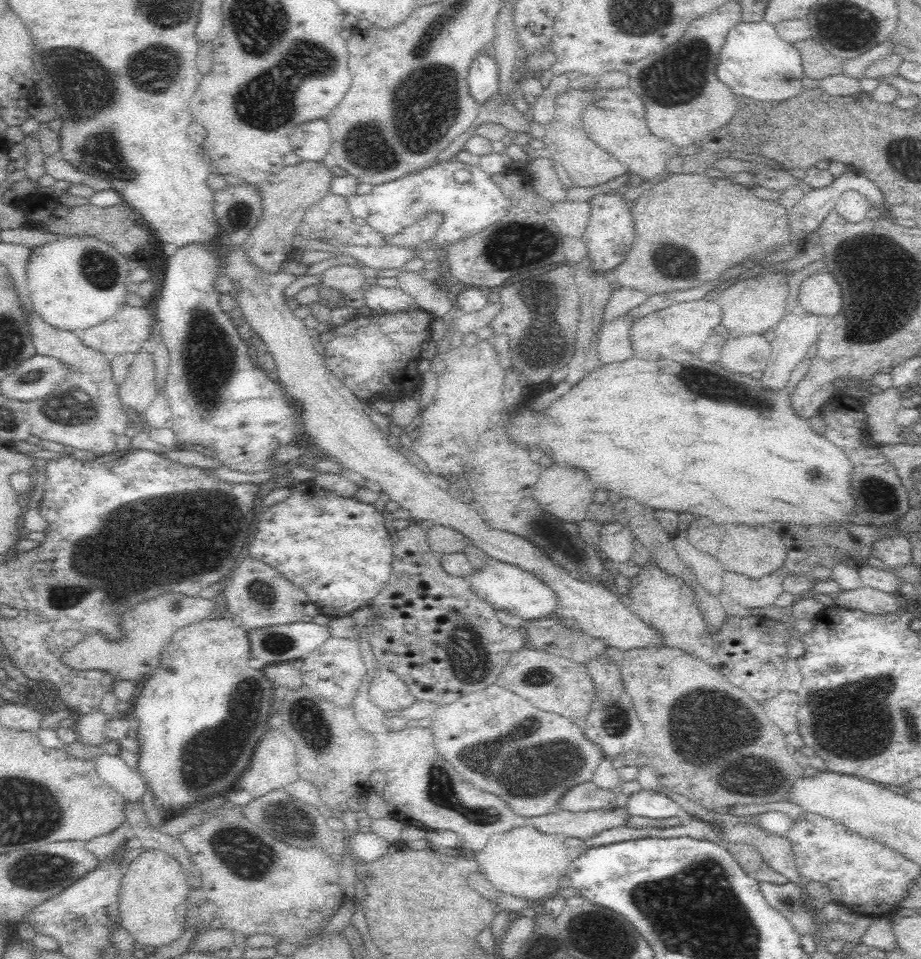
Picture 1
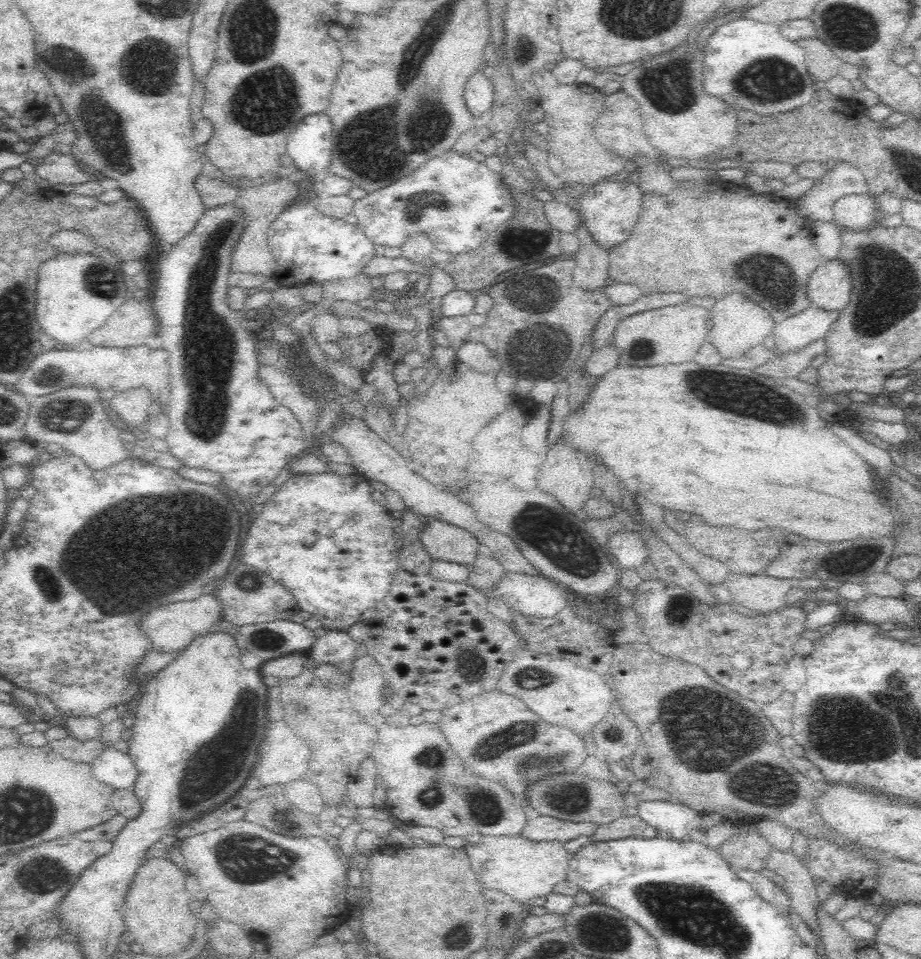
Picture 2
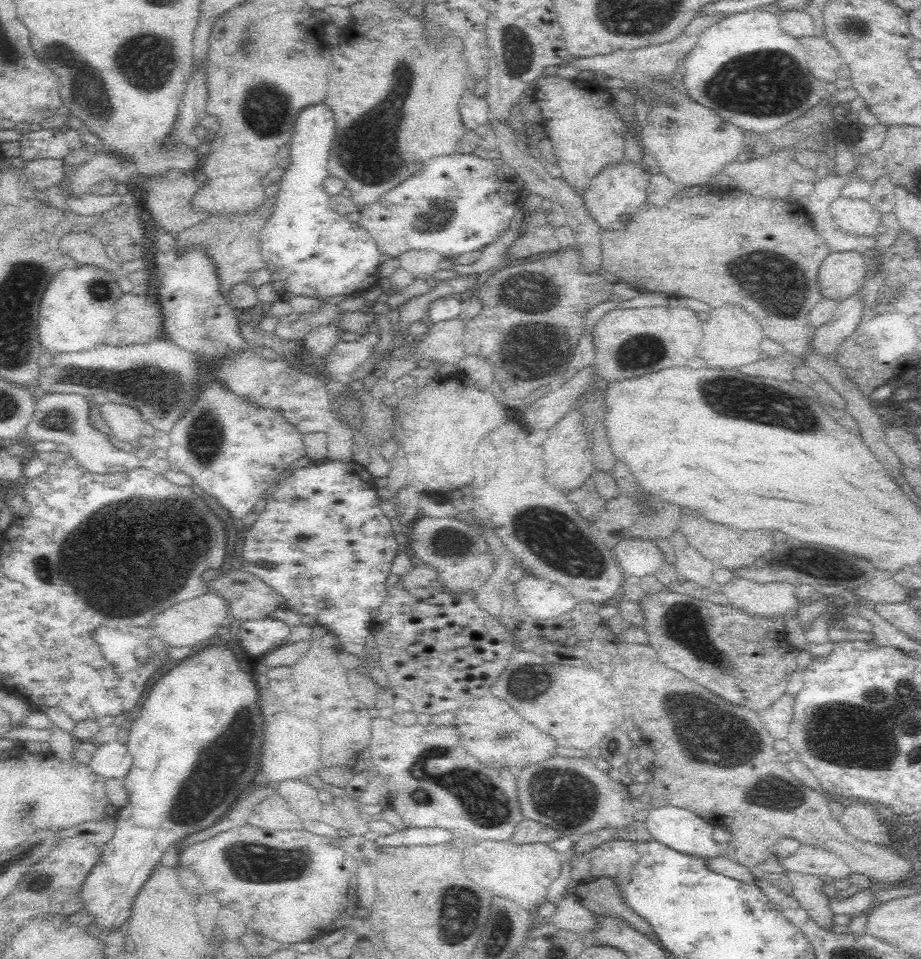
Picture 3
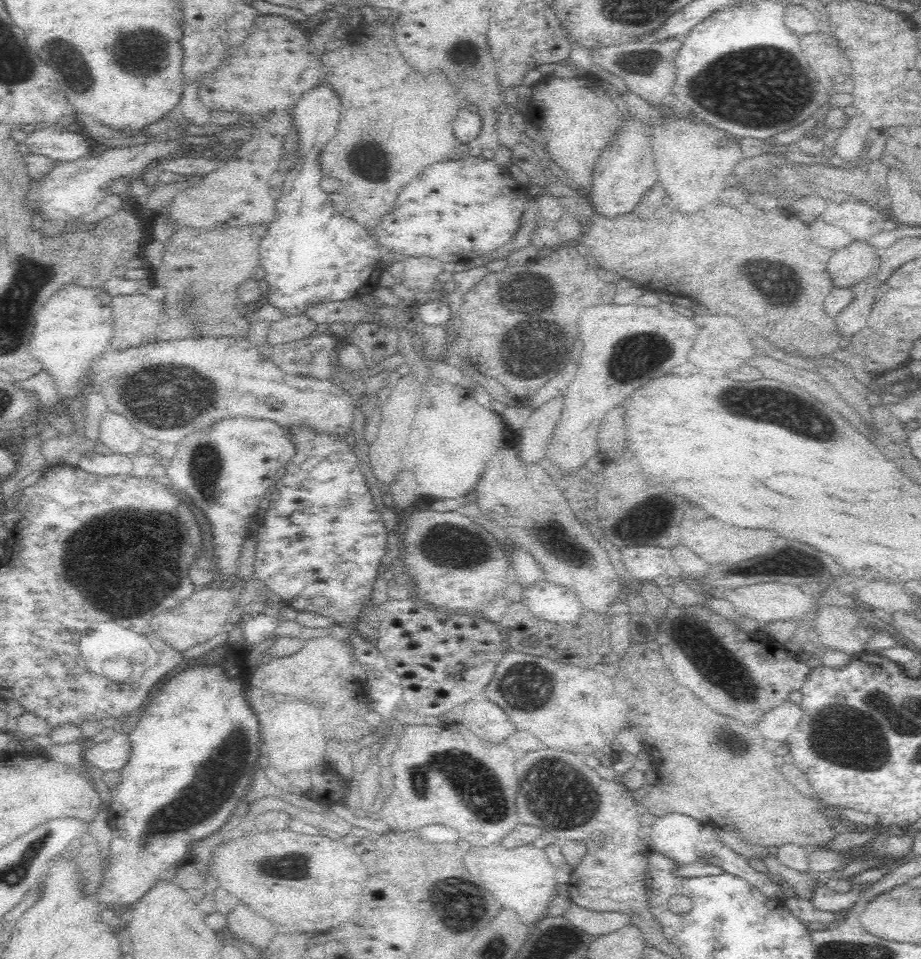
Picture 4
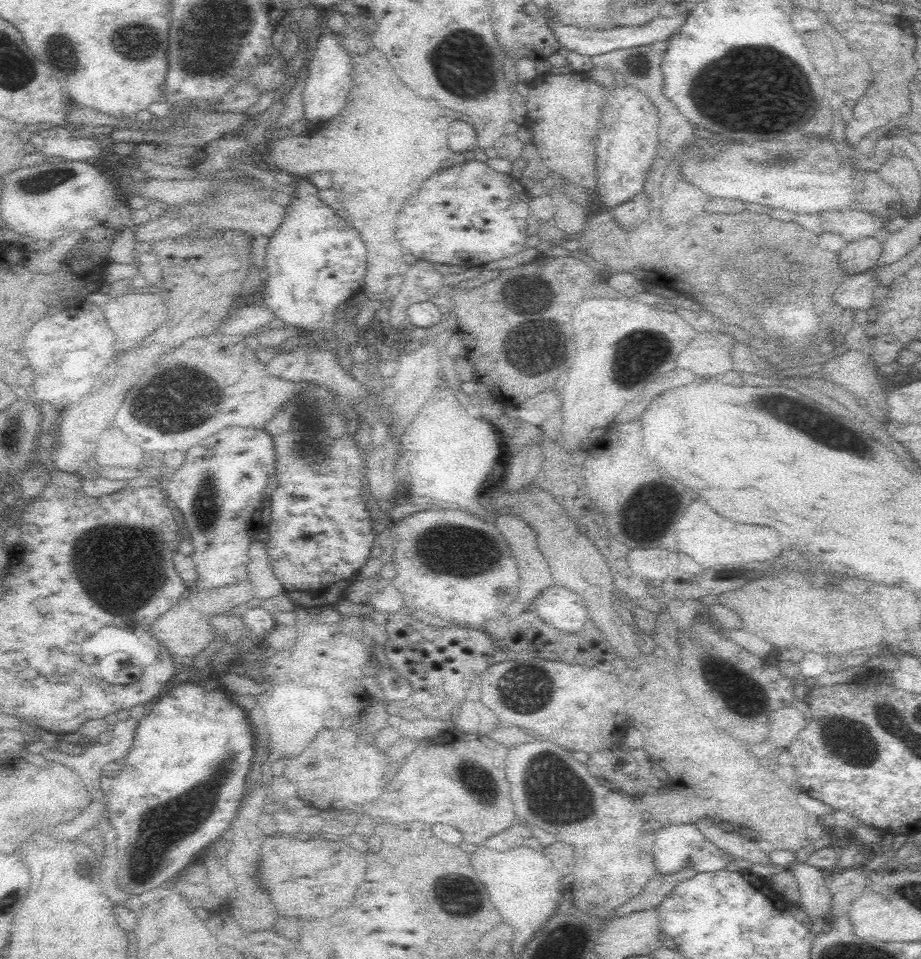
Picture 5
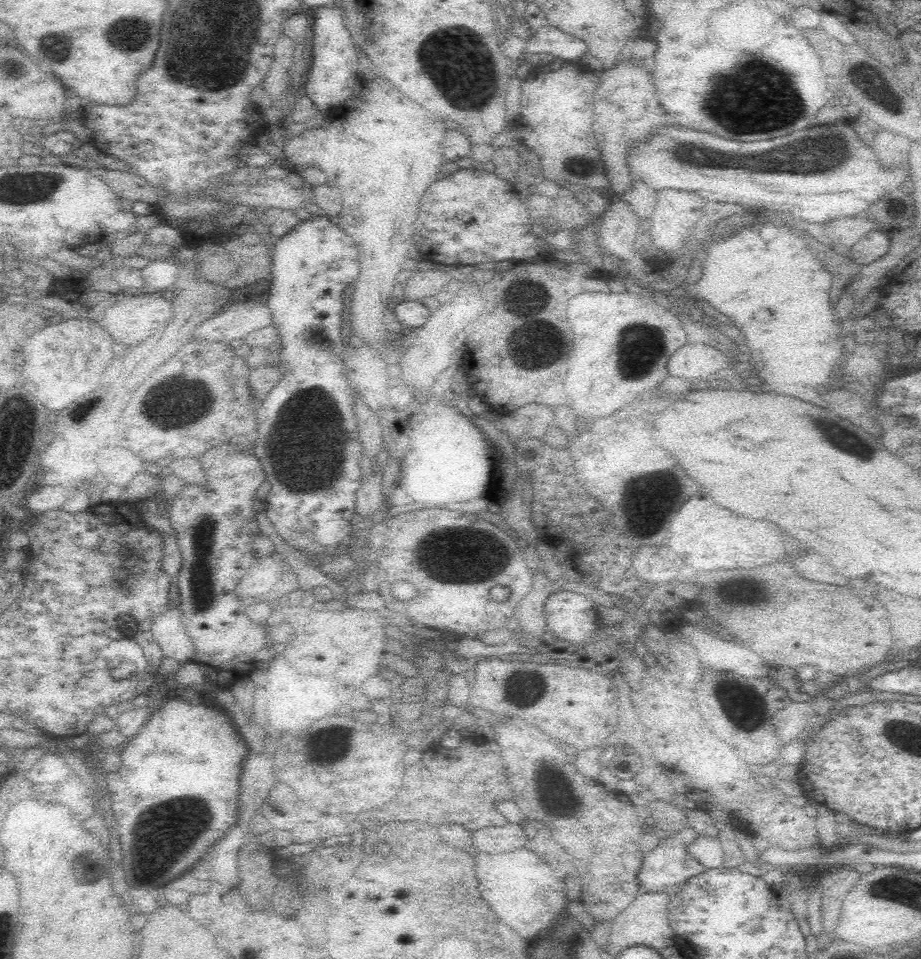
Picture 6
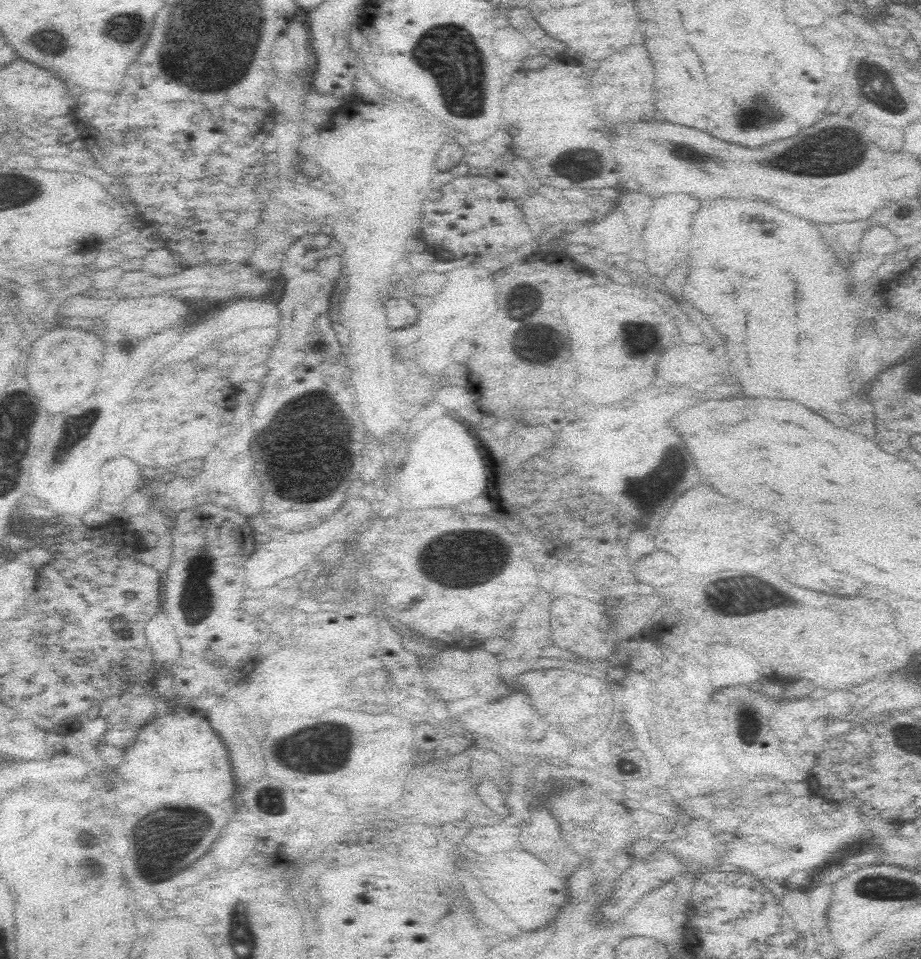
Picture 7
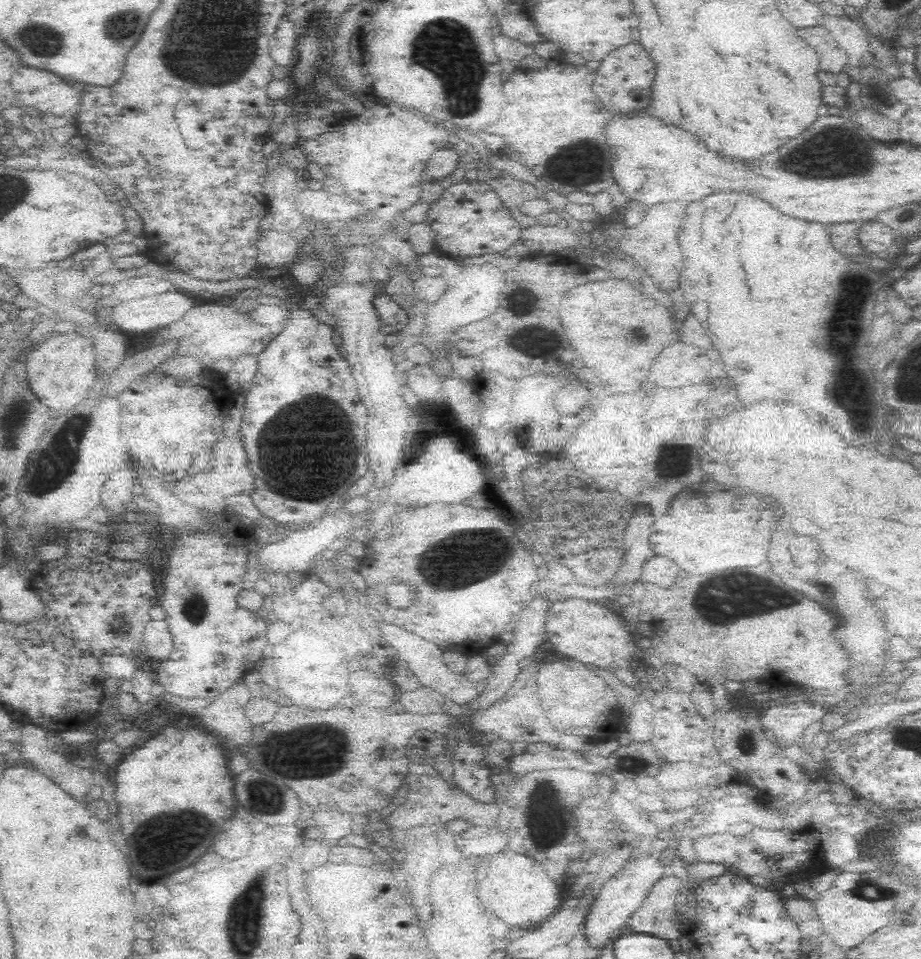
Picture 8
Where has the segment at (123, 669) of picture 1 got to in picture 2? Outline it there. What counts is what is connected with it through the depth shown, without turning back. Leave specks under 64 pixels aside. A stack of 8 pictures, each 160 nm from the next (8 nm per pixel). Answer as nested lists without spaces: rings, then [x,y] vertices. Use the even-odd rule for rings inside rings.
[[[203,593],[196,600],[170,603],[148,612],[140,620],[140,630],[151,640],[151,650],[182,651],[198,636],[209,634],[210,628],[216,625],[221,615],[222,604],[214,593]]]

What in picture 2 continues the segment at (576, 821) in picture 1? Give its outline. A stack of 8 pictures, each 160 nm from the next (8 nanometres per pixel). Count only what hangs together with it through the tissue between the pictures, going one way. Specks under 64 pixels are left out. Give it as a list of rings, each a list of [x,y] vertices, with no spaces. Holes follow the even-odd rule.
[[[536,816],[524,825],[522,836],[528,840],[558,841],[568,843],[574,838],[586,839],[594,832],[597,826],[592,823],[572,823],[558,820],[549,816]]]

